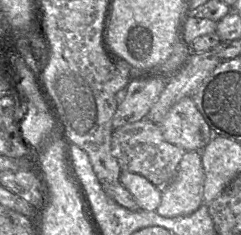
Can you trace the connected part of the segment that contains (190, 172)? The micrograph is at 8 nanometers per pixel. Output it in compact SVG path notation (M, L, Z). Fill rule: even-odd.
M186 151L173 181L161 192L161 203L156 212L163 217L185 216L196 211L203 202L204 169L201 151Z

